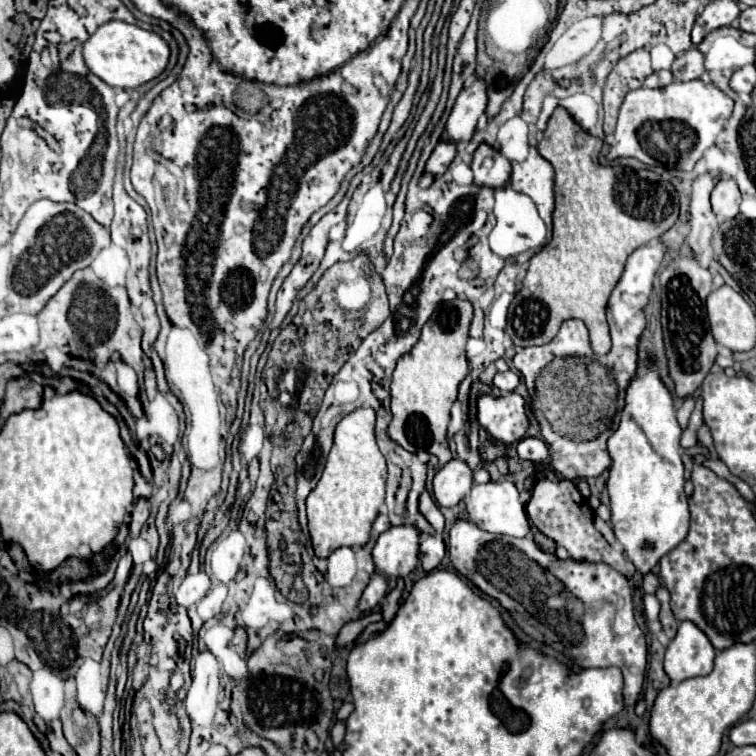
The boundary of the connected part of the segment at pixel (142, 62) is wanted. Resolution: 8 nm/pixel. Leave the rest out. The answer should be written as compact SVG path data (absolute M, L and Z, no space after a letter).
M116 19L100 25L98 31L84 43L84 61L88 69L110 87L120 89L136 89L156 79L166 69L168 59L170 47L158 33Z

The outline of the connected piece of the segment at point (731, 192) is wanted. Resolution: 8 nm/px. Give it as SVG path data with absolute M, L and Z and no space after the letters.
M722 179L716 183L712 191L712 209L718 215L724 215L726 219L732 219L738 215L740 205L740 189L734 179Z

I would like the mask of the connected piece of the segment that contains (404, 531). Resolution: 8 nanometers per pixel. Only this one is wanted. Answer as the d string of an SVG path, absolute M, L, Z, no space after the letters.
M398 525L384 531L372 551L376 571L388 579L400 579L418 565L420 531L414 525Z

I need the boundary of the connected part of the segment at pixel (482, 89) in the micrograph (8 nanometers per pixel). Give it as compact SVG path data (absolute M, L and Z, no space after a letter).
M476 79L470 89L464 89L456 103L454 109L446 121L446 139L450 143L460 143L460 141L470 141L476 129L476 123L480 115L486 109L486 85L482 79Z

